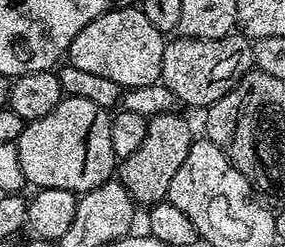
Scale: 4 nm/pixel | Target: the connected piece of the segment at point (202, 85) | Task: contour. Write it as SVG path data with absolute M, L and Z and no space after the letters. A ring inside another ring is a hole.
M243 33L209 39L186 39L165 42L160 79L172 90L177 100L194 107L207 109L217 103L244 75L253 70L252 49L254 43Z

